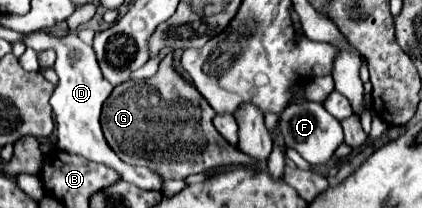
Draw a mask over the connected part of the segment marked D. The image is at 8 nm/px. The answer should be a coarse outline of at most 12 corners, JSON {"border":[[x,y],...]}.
{"border":[[76,33],[22,35],[54,49],[60,83],[50,105],[56,147],[160,189],[162,177],[110,151],[100,109],[112,91],[94,49]]}

